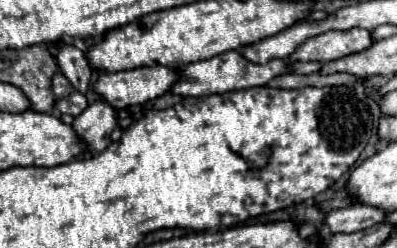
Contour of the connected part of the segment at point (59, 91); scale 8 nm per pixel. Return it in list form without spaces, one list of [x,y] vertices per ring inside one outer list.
[[[57,72],[55,78],[52,78],[51,88],[57,98],[63,98],[63,96],[67,96],[67,94],[75,91],[75,88],[71,86],[71,82],[61,72]]]

